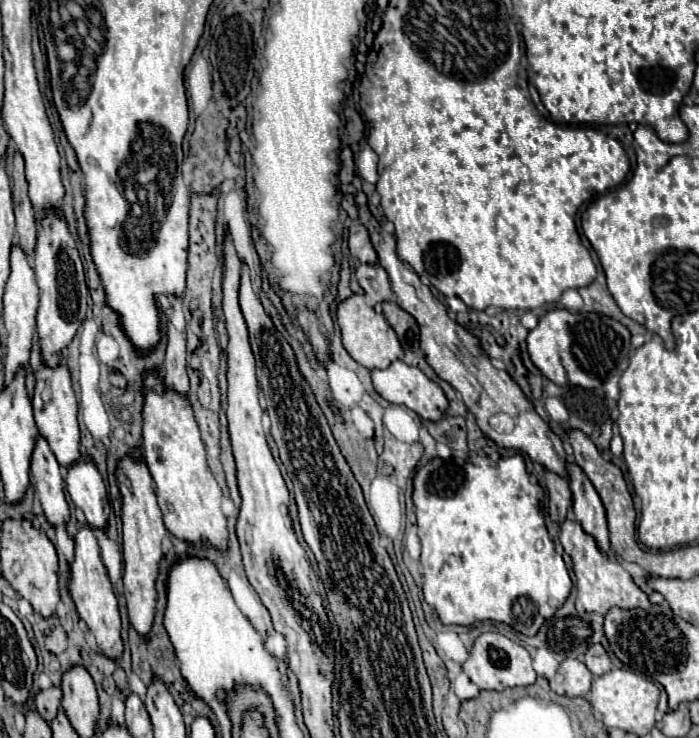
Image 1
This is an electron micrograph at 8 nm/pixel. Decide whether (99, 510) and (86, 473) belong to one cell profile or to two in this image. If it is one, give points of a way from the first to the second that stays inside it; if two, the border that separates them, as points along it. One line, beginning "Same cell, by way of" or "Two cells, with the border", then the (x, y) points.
Same cell, by way of (93, 492)

